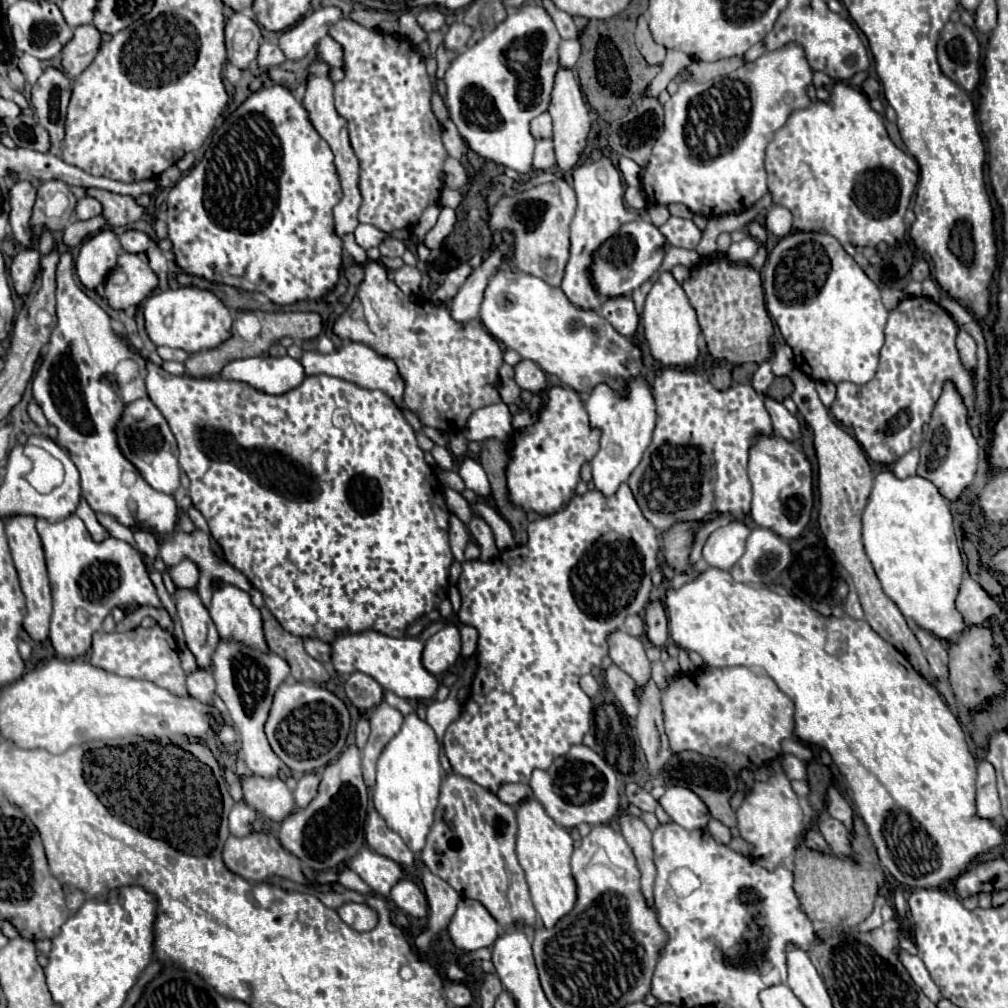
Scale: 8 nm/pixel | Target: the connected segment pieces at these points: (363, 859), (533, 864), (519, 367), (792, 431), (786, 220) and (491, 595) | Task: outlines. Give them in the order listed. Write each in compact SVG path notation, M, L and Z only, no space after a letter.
M363 847L351 861L349 869L353 869L375 893L389 897L395 883L405 879L405 873L399 863L389 857L377 855L373 849Z
M529 799L529 803L521 803L517 807L517 823L519 823L519 833L517 833L517 859L525 871L527 885L531 891L533 905L547 929L555 927L559 919L563 919L577 901L577 885L569 869L569 859L573 853L573 839L567 829L559 827L547 813L545 809Z
M521 359L513 369L515 369L515 381L521 389L529 389L533 393L545 389L545 373L531 359Z
M765 397L765 407L771 415L771 421L773 421L773 429L777 435L781 435L783 439L787 441L795 441L799 443L801 441L801 427L799 427L799 421L777 401Z
M773 205L769 211L767 211L767 221L765 221L765 227L777 235L777 237L785 237L791 233L793 229L793 215L787 207L781 207L781 205Z
M623 483L619 487L619 491L609 499L605 499L599 491L593 489L581 497L575 495L565 509L529 523L529 543L527 545L507 549L491 561L465 561L463 563L463 575L459 577L459 583L457 583L459 591L461 591L461 599L463 599L463 605L459 609L459 621L465 625L471 625L479 631L479 649L477 649L477 655L479 655L477 671L479 673L475 671L475 677L471 683L471 695L465 701L459 719L443 735L443 749L451 763L453 773L467 777L467 779L475 781L477 785L497 793L499 787L505 783L529 783L533 769L547 771L557 757L565 755L573 745L583 743L585 733L591 729L593 705L591 705L589 695L579 687L579 679L581 679L581 675L591 673L591 669L595 665L601 665L603 657L609 653L607 637L623 627L625 617L641 615L645 611L651 589L653 589L651 575L655 569L659 569L659 563L657 563L659 551L661 551L661 543L659 543L657 529L643 517L633 493L629 491L627 483Z

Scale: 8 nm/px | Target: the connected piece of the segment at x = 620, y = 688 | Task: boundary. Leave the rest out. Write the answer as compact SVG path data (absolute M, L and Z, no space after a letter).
M609 665L607 671L605 671L605 679L607 679L607 685L609 689L615 693L615 697L619 699L623 711L629 715L629 717L635 717L637 715L637 697L635 697L635 683L633 679L621 671L617 665Z

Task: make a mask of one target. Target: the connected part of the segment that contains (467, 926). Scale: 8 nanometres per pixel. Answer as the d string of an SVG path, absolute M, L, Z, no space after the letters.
M461 899L449 923L449 937L461 951L477 951L491 947L499 937L499 925L491 913L473 899Z

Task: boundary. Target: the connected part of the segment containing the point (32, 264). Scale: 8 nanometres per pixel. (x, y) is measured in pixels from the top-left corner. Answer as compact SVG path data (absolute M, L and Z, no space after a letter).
M19 251L13 257L9 273L11 273L13 289L19 297L25 297L31 291L35 277L39 273L39 257L41 257L39 251Z

